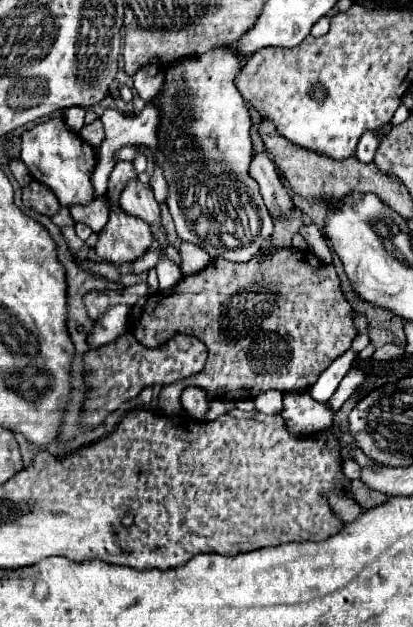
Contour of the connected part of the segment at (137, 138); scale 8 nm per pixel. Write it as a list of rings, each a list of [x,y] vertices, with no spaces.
[[[148,101],[144,111],[138,113],[138,115],[130,115],[130,117],[124,117],[124,113],[116,111],[116,109],[106,109],[102,113],[102,123],[104,123],[104,131],[106,131],[106,139],[104,143],[98,147],[100,149],[100,163],[96,165],[90,181],[94,185],[94,199],[96,197],[102,197],[106,193],[106,187],[108,187],[108,175],[110,171],[114,169],[114,151],[118,151],[120,147],[124,145],[146,145],[150,151],[156,151],[156,145],[158,145],[158,137],[156,137],[156,131],[158,131],[158,125],[160,125],[160,109],[154,101]]]

